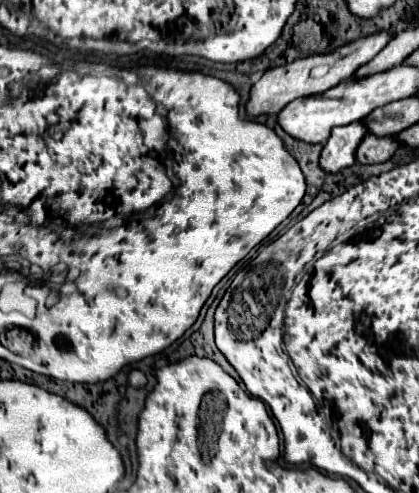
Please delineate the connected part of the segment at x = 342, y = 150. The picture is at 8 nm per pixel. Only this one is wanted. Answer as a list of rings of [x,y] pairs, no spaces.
[[[354,122],[342,128],[334,128],[330,140],[324,144],[320,166],[326,174],[336,174],[344,168],[350,168],[354,160],[354,150],[360,140],[366,136],[366,126],[362,122]]]

